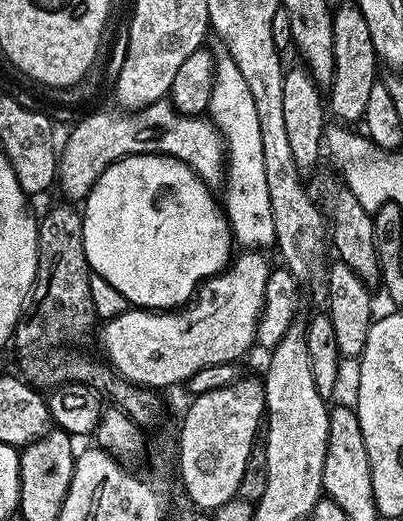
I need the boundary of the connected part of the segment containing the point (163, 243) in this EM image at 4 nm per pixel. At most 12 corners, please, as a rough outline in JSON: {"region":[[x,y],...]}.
{"region":[[170,156],[118,160],[83,208],[90,269],[180,310],[235,256]]}

